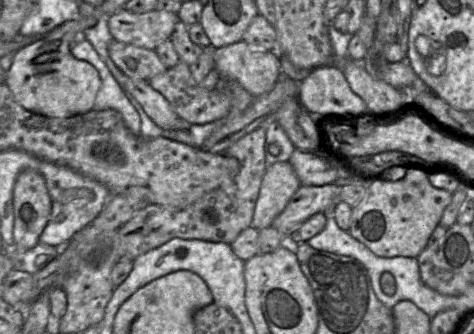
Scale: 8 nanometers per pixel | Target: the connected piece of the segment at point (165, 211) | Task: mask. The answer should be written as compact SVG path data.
M259 127L245 134L231 145L225 154L235 157L240 163L238 175L230 184L221 184L202 196L193 204L183 208L171 208L149 204L139 210L118 229L123 257L135 259L137 256L155 249L173 238L199 239L231 244L238 235L251 226L262 178L266 172L265 127Z

